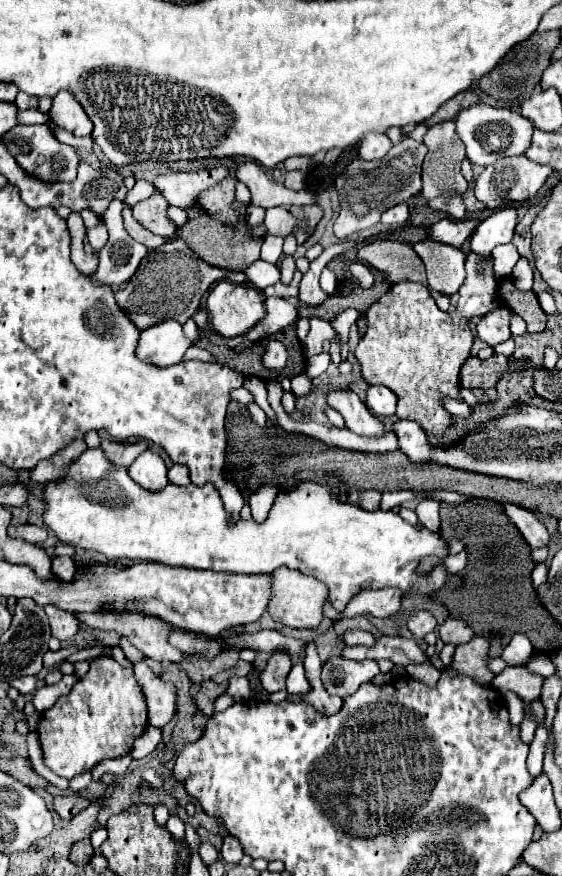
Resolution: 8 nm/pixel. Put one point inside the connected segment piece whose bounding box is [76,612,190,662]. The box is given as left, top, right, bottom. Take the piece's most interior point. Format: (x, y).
(149, 634)

